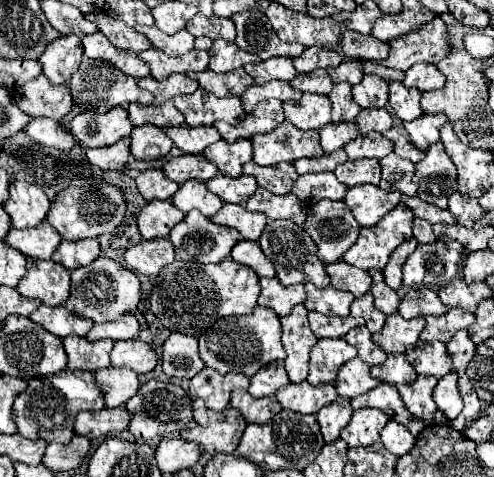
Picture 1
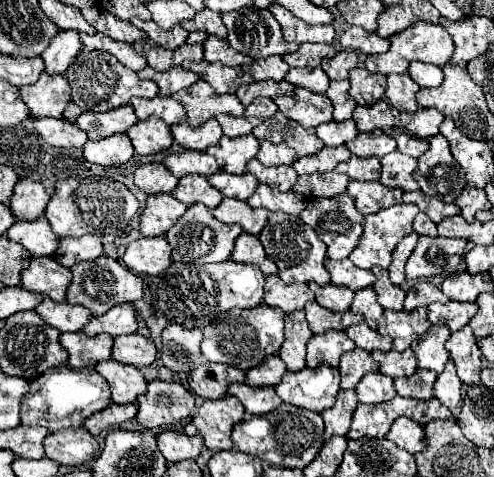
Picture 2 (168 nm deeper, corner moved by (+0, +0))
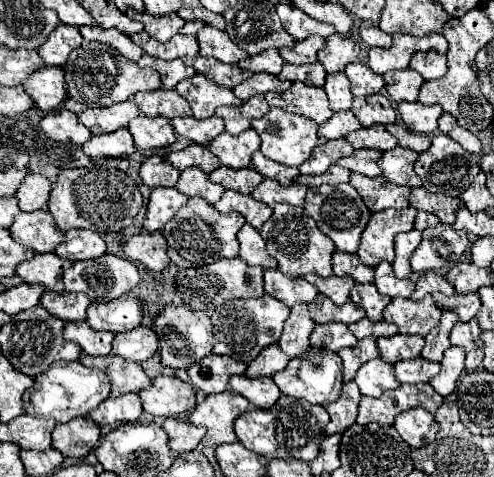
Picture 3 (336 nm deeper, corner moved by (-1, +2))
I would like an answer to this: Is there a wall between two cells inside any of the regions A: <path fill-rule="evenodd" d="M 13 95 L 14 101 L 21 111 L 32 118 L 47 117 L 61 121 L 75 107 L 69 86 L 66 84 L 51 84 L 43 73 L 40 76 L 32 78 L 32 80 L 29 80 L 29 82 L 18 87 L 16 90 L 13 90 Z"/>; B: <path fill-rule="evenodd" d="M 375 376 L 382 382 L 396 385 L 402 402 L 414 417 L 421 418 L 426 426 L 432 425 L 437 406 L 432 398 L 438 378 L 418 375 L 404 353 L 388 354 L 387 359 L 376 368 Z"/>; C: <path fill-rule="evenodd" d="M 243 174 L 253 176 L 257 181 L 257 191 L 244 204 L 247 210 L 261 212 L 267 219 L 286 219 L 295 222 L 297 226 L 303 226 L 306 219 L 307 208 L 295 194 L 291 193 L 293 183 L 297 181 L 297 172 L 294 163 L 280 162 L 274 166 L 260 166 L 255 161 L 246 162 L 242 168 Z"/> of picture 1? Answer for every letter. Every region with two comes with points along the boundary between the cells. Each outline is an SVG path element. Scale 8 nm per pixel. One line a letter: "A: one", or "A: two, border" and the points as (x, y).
A: one
B: two, border (418, 375), (412, 381), (396, 385)
C: two, border (258, 187), (264, 187), (278, 194), (290, 192)

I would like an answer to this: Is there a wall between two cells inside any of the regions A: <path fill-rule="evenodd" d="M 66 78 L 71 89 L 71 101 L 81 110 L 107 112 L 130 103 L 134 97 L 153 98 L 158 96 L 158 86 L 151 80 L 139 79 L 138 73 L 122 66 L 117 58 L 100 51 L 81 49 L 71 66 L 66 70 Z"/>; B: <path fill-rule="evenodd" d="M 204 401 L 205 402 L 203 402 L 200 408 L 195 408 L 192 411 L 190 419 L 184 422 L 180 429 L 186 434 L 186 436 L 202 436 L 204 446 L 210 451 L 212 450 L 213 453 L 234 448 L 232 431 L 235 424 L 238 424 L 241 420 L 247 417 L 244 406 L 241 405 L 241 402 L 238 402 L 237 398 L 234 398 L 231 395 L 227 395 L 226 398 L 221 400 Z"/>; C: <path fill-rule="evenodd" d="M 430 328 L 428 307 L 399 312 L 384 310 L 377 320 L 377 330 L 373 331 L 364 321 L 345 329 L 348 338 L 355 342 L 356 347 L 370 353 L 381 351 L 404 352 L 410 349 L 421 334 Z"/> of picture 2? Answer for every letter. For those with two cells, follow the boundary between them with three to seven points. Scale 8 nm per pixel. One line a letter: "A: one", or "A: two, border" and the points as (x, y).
A: one
B: one
C: two, border (376, 330), (378, 333), (391, 339), (392, 349)

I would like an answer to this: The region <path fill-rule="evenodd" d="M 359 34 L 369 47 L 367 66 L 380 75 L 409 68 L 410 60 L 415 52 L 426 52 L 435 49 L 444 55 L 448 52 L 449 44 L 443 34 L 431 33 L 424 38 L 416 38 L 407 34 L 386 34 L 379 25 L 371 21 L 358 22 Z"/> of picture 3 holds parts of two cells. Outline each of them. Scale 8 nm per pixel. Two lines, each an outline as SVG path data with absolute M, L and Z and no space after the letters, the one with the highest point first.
M371 21L358 22L359 34L363 42L369 47L389 48L392 35L380 30L379 25L371 24Z
M431 33L424 38L416 38L407 34L392 35L389 48L371 47L367 66L380 75L409 68L410 60L415 52L426 52L435 49L444 55L448 52L449 44L443 34Z

